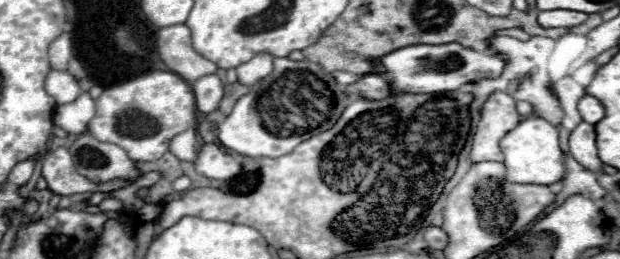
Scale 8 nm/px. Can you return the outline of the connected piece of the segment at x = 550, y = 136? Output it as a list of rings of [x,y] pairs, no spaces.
[[[541,117],[521,119],[519,125],[501,139],[501,151],[505,155],[507,181],[551,185],[565,175],[563,155],[559,149],[559,133],[557,133],[557,127],[551,125],[547,119],[541,119]]]

